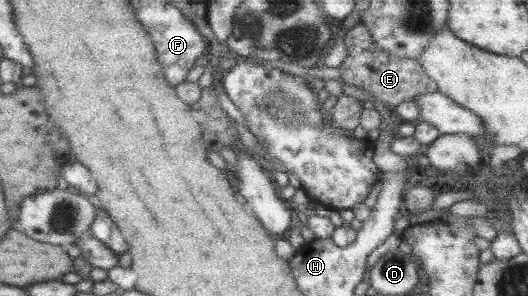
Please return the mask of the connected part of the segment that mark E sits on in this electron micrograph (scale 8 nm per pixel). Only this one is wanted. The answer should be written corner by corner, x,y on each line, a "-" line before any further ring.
360,22
345,33
344,46
346,46
346,58
339,67
338,79
341,79
344,84
368,92
388,108
393,108
403,101
410,101
416,95
424,95
424,93
437,90
436,84
424,74
418,61
408,58
392,59
388,54
380,52
374,40
370,38
370,32

